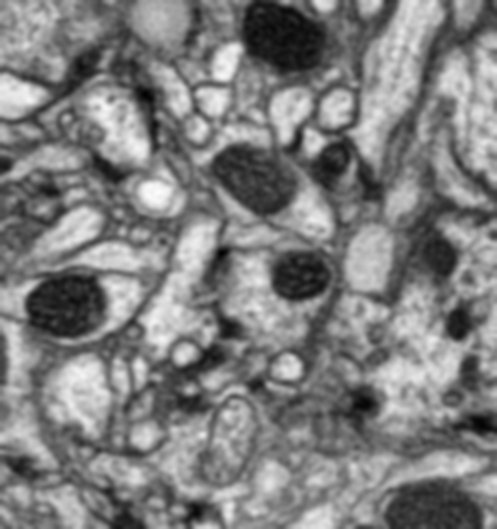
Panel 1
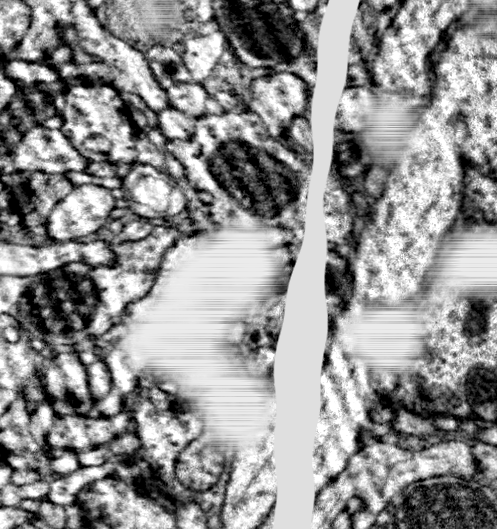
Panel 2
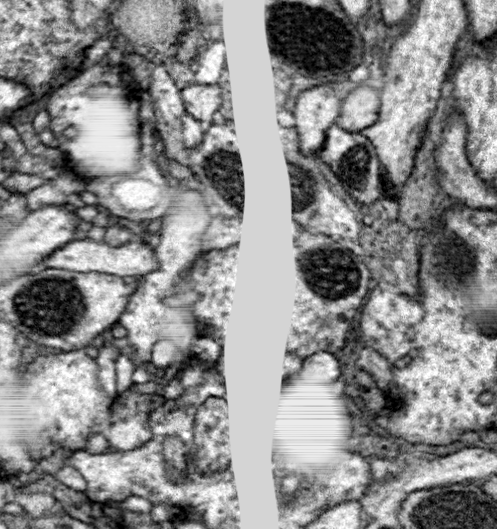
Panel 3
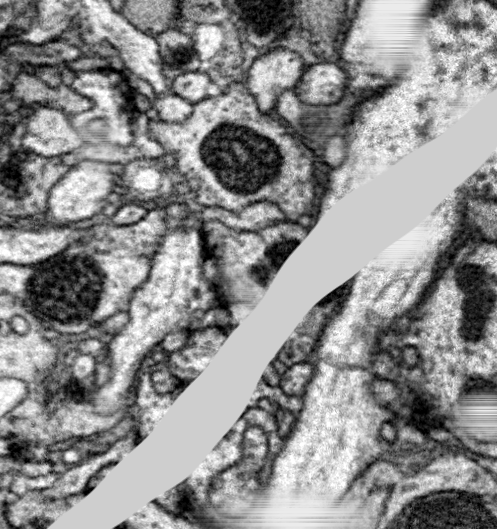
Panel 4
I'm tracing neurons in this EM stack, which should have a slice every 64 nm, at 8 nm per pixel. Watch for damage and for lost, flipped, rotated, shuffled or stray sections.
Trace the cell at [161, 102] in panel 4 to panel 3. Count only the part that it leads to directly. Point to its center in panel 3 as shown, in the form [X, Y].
[193, 130]

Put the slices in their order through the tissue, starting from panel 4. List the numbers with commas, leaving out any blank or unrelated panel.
4, 2, 1, 3

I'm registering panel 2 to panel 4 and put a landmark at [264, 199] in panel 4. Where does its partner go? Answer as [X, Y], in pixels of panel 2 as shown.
[281, 224]

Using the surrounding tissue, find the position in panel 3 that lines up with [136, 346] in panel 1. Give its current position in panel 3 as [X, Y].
[121, 346]

